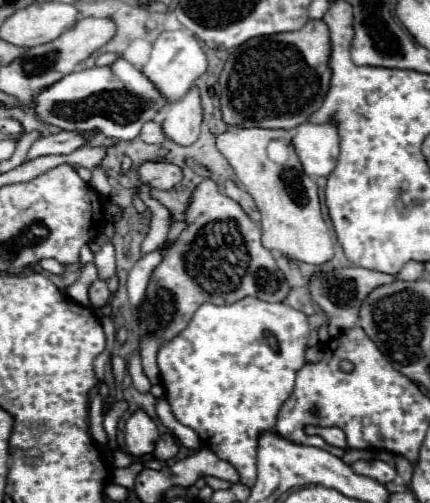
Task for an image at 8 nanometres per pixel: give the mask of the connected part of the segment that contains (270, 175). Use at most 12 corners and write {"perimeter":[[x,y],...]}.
{"perimeter":[[289,132],[217,136],[261,212],[261,244],[313,266],[333,258],[319,186]]}

